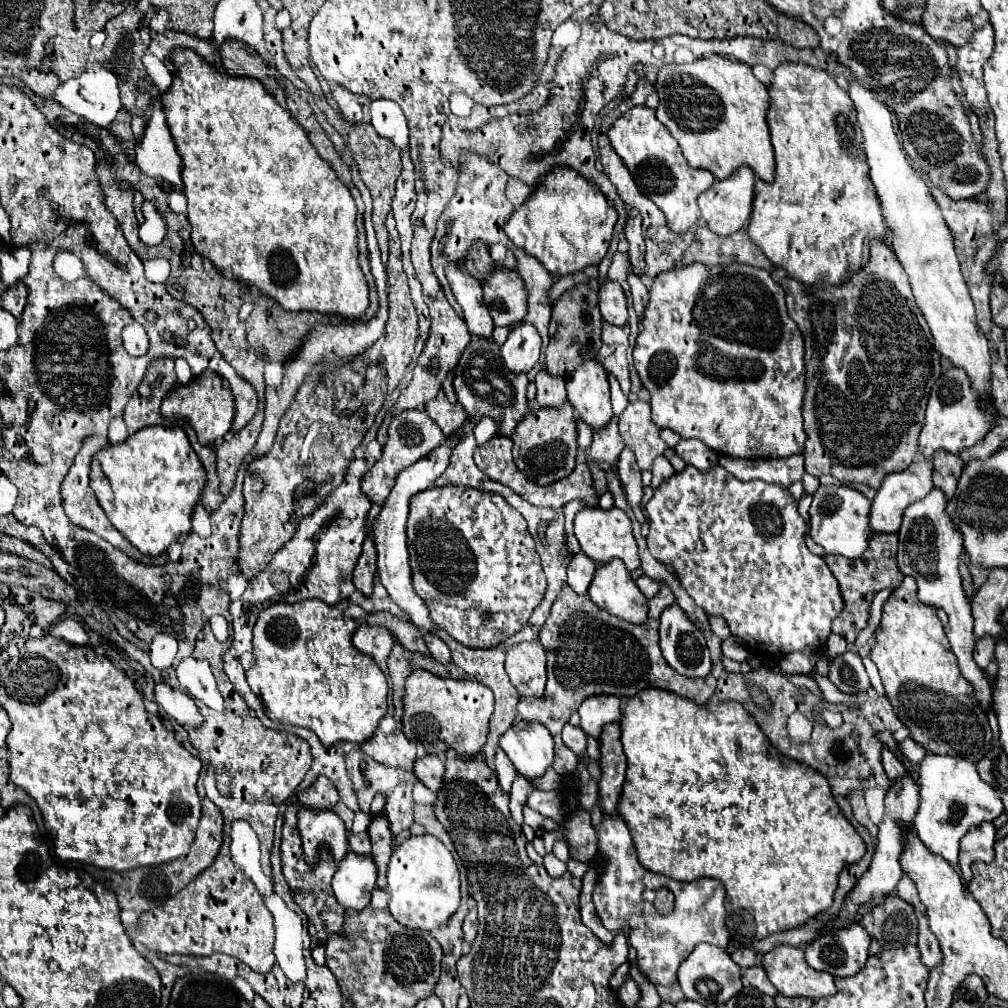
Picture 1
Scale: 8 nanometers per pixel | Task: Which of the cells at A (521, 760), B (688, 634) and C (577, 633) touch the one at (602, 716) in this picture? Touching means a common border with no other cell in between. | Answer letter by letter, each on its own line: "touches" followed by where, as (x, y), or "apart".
A: apart
B: apart
C: touches (598, 694)

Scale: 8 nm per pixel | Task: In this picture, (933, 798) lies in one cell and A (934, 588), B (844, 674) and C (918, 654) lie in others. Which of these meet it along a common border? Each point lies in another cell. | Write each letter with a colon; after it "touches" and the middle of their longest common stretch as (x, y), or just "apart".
A: apart
B: apart
C: touches (953, 757)

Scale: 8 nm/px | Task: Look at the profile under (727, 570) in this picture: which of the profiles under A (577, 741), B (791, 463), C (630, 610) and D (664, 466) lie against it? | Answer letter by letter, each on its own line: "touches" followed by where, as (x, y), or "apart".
A: apart
B: touches (749, 480)
C: apart
D: touches (664, 479)

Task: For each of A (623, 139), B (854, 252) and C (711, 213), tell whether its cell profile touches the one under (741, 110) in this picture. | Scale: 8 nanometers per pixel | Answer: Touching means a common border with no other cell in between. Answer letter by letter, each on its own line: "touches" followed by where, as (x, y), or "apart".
A: touches (681, 148)
B: touches (770, 140)
C: touches (735, 172)

